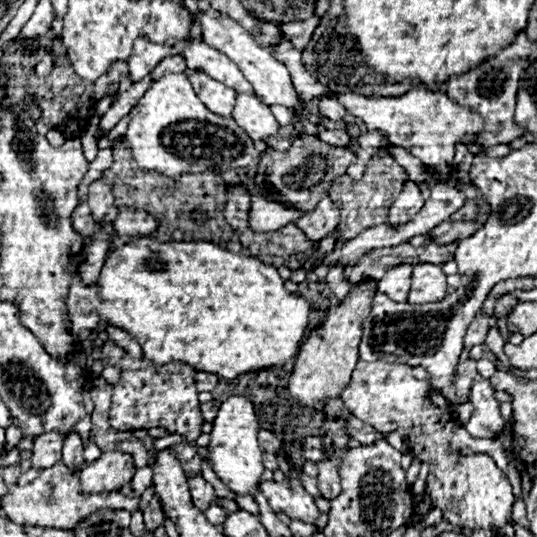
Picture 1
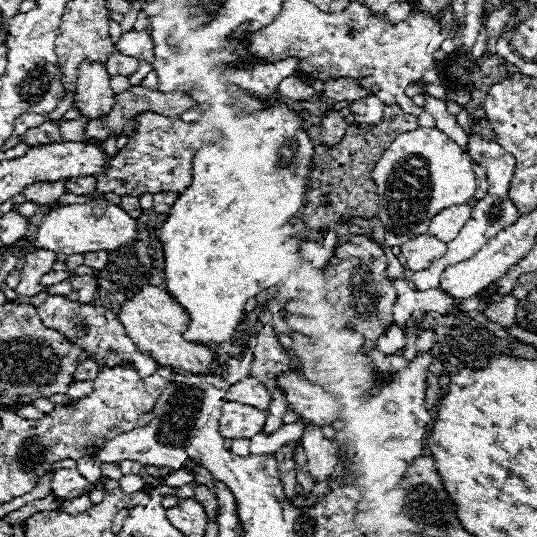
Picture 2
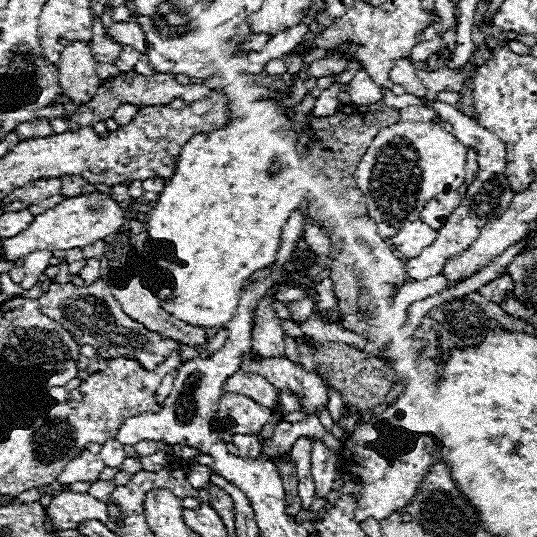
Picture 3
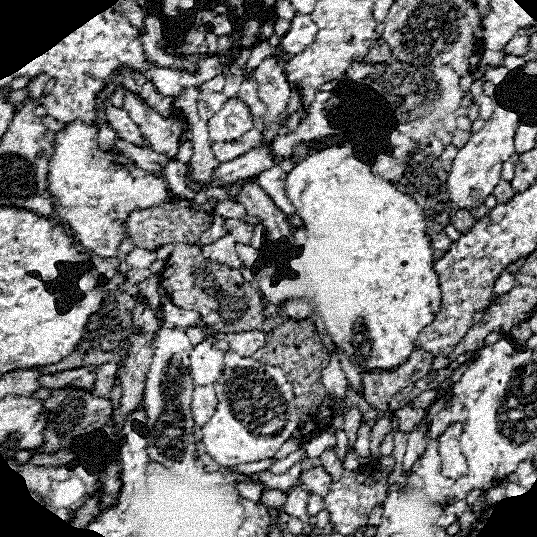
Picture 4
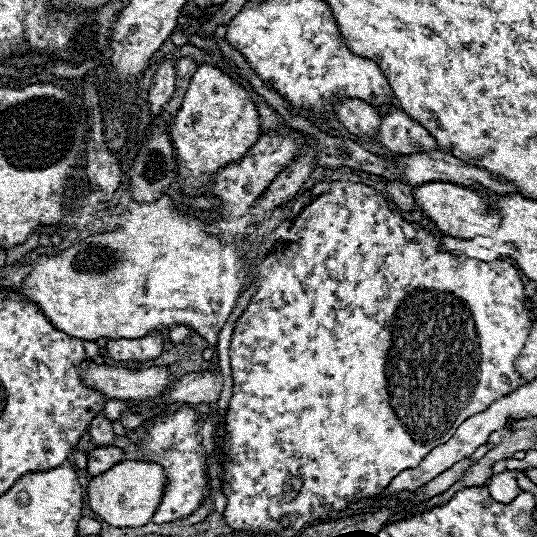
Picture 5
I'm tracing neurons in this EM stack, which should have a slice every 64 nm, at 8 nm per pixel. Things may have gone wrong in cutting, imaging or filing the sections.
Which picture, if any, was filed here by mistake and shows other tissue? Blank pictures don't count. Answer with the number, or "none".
5

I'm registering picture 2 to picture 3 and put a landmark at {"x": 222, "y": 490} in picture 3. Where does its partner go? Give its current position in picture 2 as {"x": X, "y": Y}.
{"x": 211, "y": 489}

